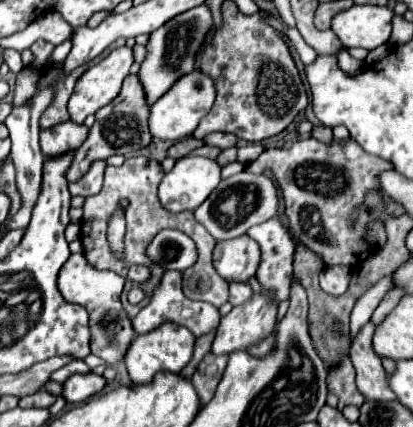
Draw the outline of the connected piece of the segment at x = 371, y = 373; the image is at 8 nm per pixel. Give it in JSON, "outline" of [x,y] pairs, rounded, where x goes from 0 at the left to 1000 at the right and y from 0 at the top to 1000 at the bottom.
{"outline":[[[893,752],[874,766],[874,775],[860,785],[850,808],[850,845],[864,869],[864,911],[889,930],[908,939],[952,939],[961,934],[937,897],[937,874],[923,855],[923,841],[913,827],[903,827],[898,789],[903,789],[908,761]]]}

